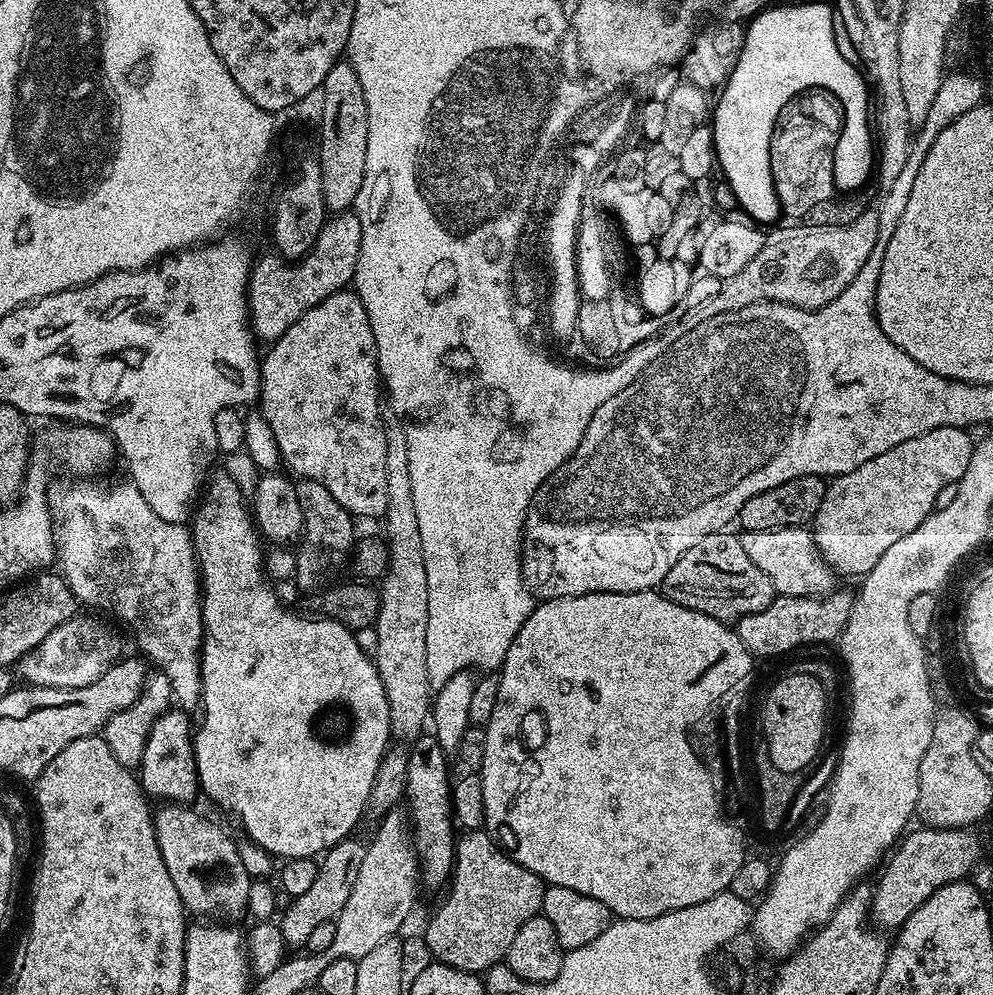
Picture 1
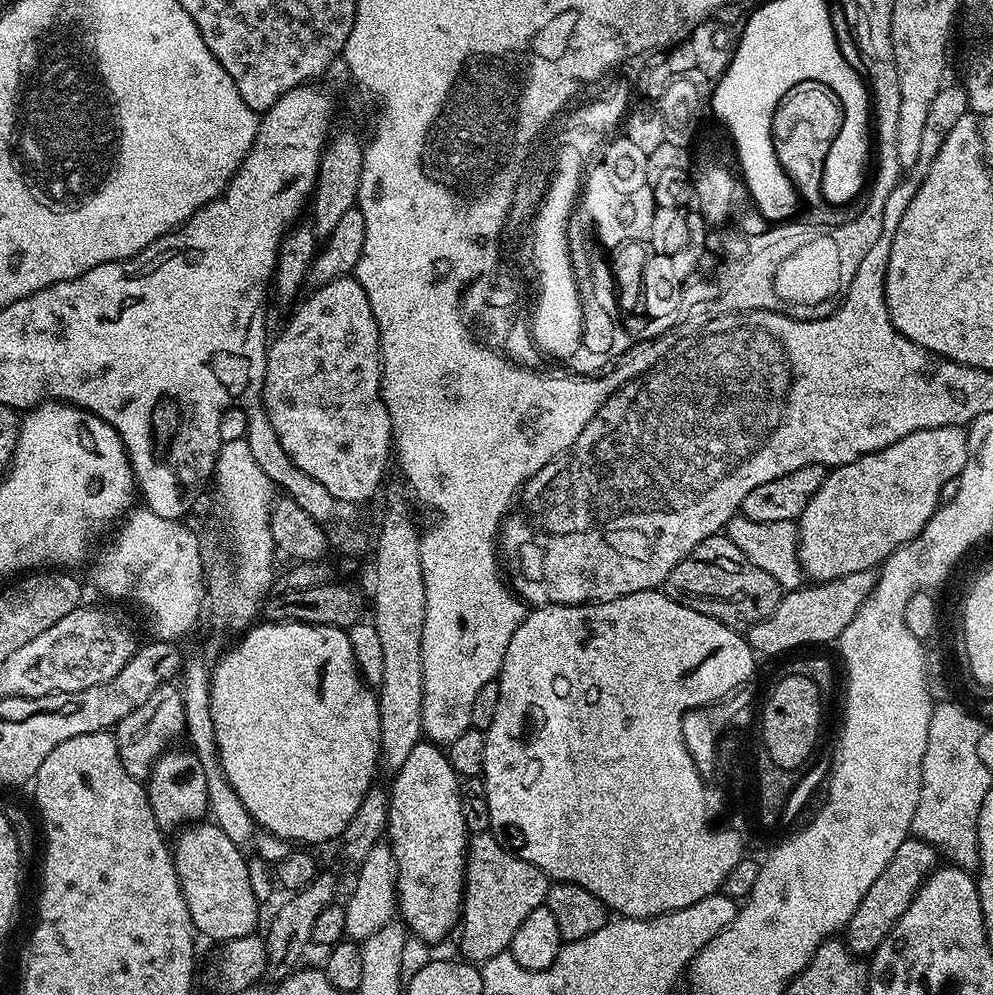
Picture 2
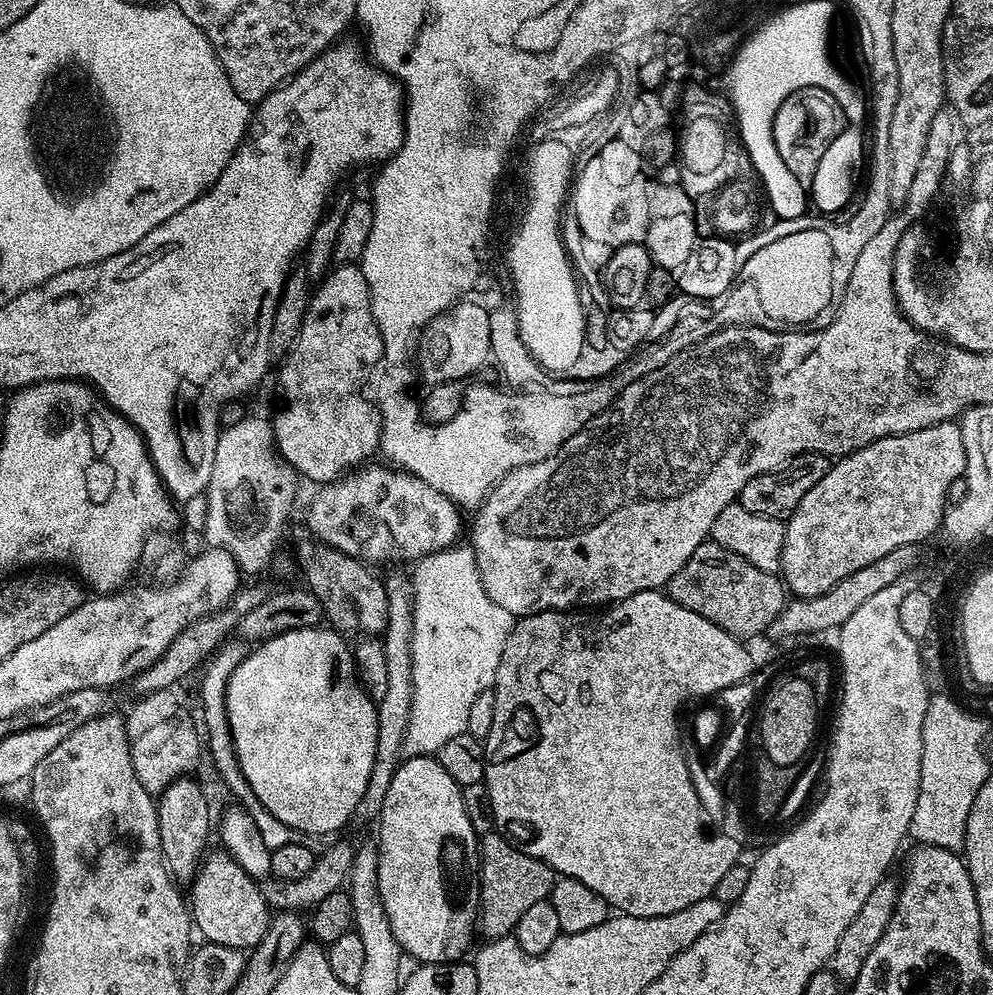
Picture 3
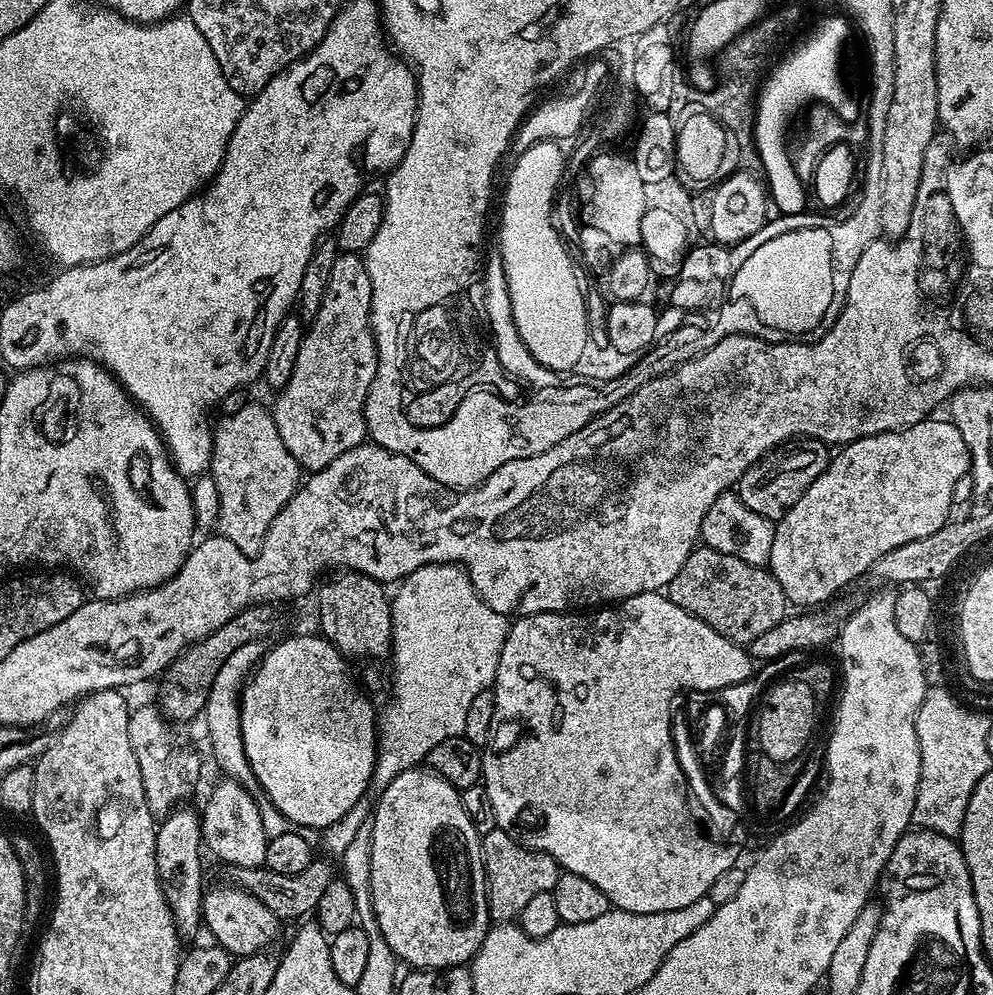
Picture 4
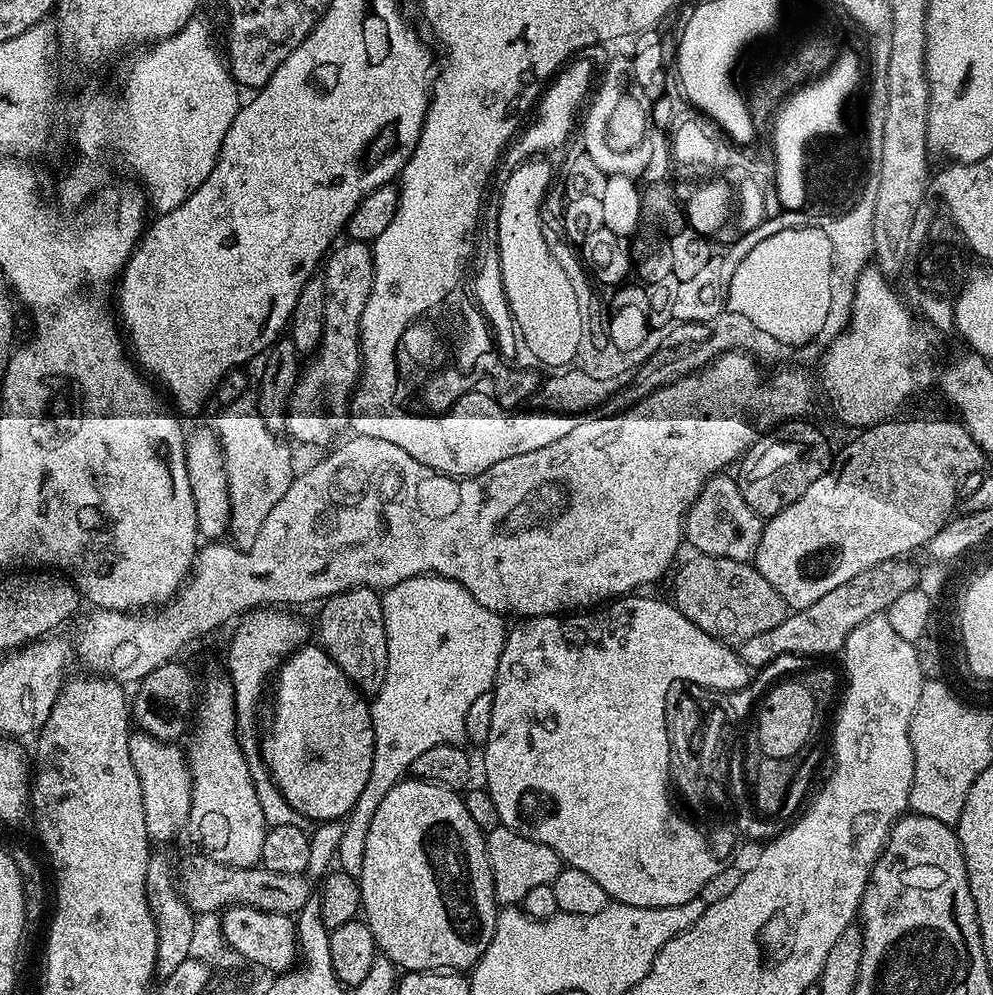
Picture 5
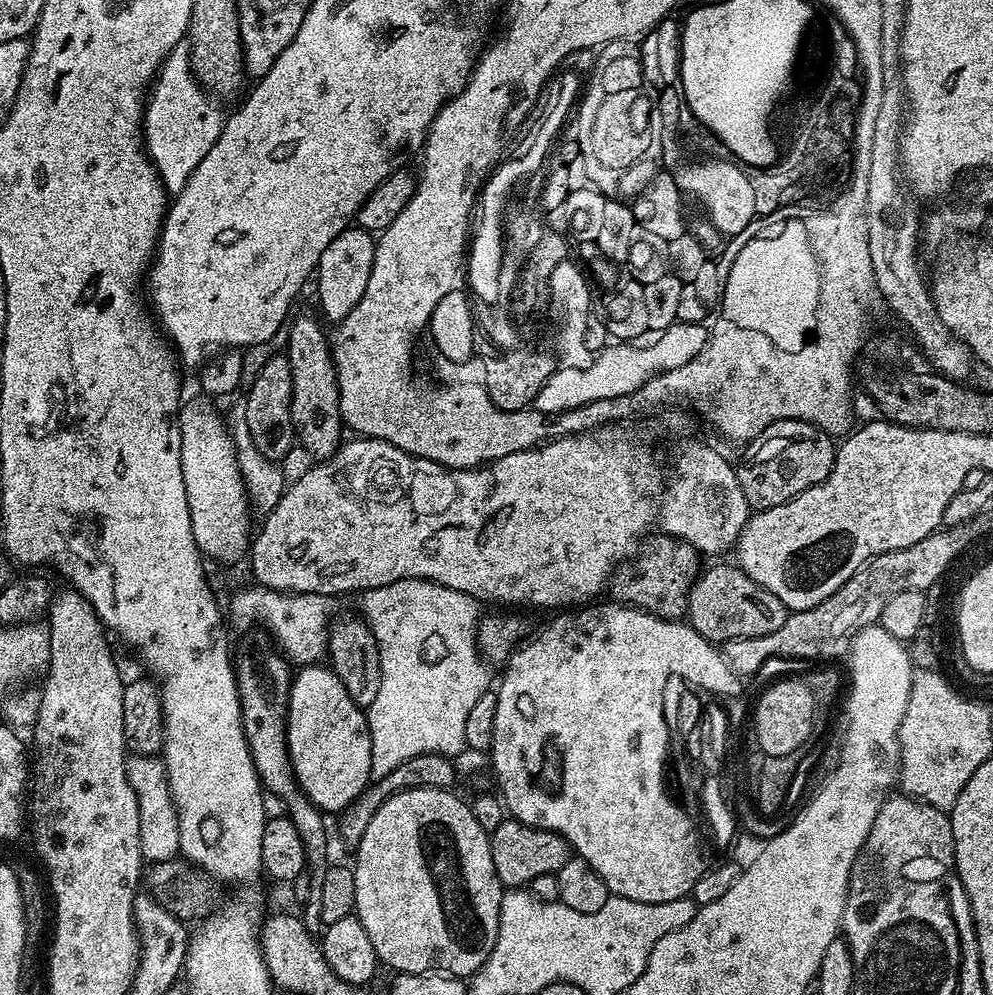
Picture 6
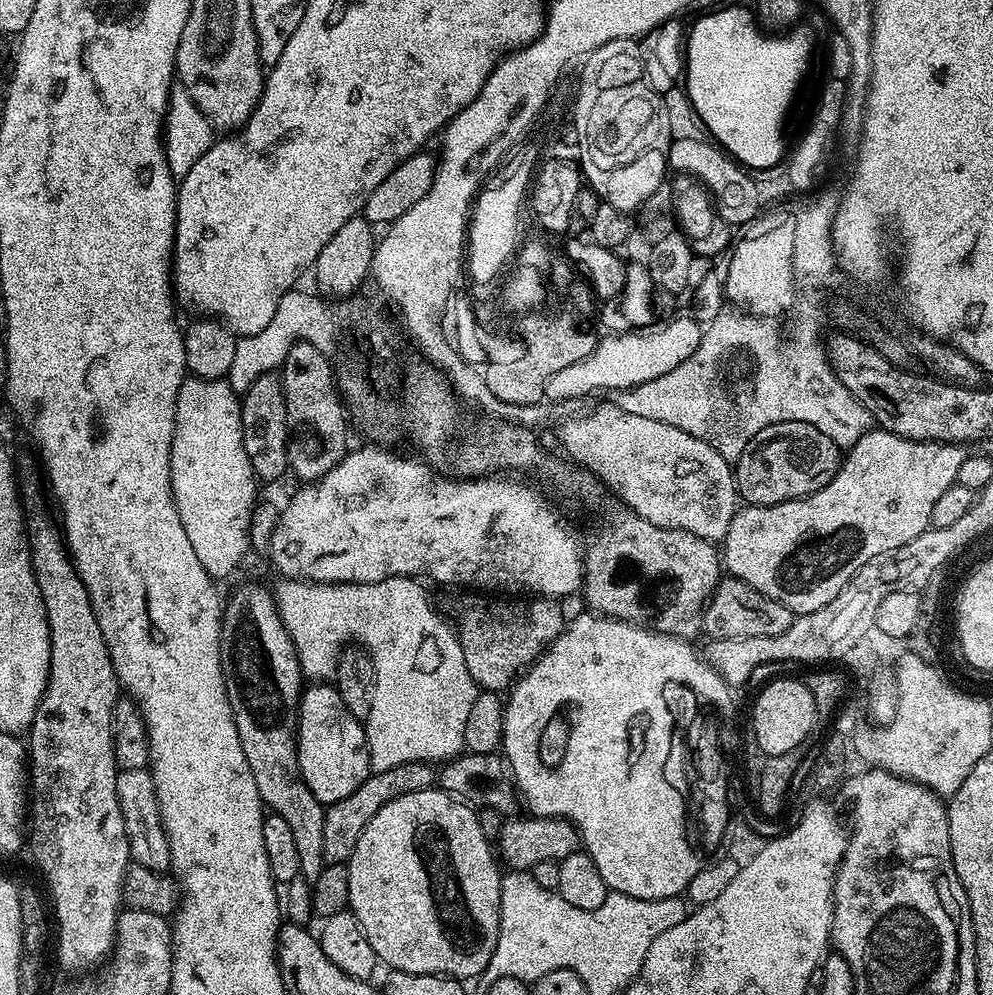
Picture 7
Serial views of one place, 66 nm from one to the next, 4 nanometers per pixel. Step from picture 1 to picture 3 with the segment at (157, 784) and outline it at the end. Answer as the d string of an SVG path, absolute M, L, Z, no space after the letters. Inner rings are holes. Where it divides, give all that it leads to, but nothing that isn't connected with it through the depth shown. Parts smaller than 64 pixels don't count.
M181 778L175 780L165 792L161 792L156 800L156 813L158 814L158 838L160 849L164 855L164 864L169 875L177 885L191 885L200 868L202 857L205 855L204 847L208 844L208 827L213 827L214 820L208 817L210 805L204 797L204 790L196 778Z

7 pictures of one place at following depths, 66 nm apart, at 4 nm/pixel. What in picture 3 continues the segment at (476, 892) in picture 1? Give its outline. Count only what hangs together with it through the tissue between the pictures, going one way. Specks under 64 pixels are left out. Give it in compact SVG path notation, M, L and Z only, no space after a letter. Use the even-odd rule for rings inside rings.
M499 831L487 832L478 840L478 871L480 873L480 915L478 928L485 932L488 940L498 940L501 936L512 936L522 917L534 902L549 899L558 876L546 862L530 858L530 854L520 851Z

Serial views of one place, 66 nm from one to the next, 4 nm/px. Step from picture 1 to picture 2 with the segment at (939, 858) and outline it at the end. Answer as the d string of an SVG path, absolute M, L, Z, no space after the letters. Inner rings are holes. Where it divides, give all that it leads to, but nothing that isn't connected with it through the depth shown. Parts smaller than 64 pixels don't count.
M909 838L898 846L894 858L890 858L890 866L878 874L874 886L866 890L866 898L858 902L858 910L854 910L854 918L850 918L846 929L846 943L848 949L857 956L864 958L876 951L881 942L890 934L890 930L906 914L910 902L916 897L916 891L924 885L924 879L929 872L937 867L937 849L924 840Z

